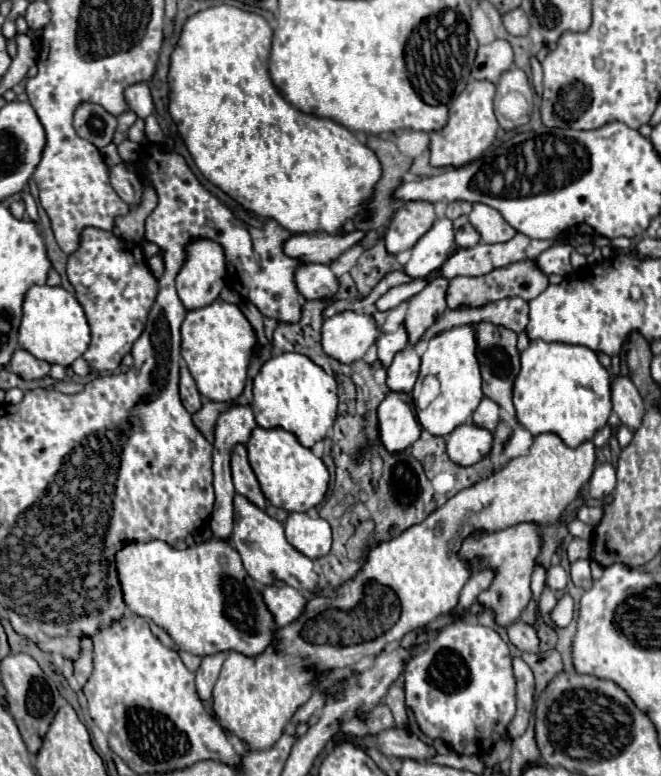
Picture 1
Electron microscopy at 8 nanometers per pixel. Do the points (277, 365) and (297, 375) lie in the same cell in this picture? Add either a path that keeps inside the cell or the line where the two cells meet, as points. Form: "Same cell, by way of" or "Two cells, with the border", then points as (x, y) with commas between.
Same cell, by way of (286, 369)

